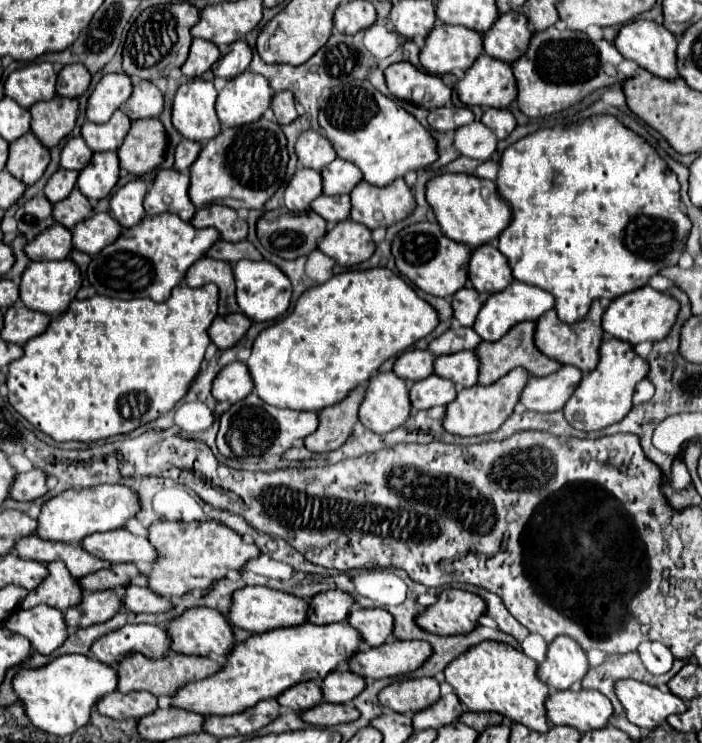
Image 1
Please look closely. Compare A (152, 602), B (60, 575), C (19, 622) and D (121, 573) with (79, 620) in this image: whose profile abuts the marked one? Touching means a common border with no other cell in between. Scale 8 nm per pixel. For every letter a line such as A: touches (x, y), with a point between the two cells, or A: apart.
A: touches (121, 600)
B: touches (75, 604)
C: touches (65, 622)
D: touches (102, 589)

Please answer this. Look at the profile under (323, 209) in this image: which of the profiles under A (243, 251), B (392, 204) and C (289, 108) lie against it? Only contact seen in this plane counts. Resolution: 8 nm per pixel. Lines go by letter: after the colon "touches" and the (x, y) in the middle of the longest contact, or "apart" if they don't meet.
A: apart
B: touches (351, 205)
C: apart

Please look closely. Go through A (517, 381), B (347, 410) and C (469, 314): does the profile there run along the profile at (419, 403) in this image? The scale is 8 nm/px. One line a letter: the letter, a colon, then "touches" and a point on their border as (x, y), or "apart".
A: touches (453, 398)
B: apart
C: apart

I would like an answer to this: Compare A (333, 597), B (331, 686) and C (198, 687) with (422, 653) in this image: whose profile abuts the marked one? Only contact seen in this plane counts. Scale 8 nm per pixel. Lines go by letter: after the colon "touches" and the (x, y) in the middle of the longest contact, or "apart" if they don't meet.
A: apart
B: touches (357, 674)
C: touches (355, 652)

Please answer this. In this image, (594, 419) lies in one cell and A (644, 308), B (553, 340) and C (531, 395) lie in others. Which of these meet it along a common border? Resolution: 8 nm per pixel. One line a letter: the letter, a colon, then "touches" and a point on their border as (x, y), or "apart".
A: touches (620, 339)
B: touches (598, 357)
C: touches (572, 393)

